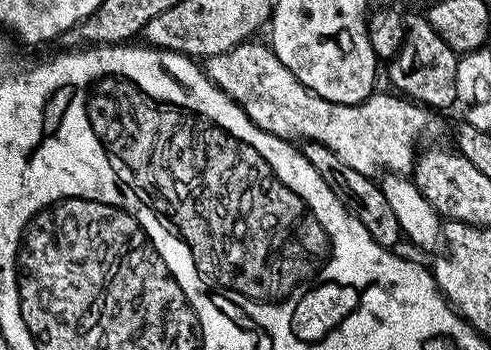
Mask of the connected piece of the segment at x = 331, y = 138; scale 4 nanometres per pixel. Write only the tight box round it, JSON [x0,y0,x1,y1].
[204,40,431,176]

